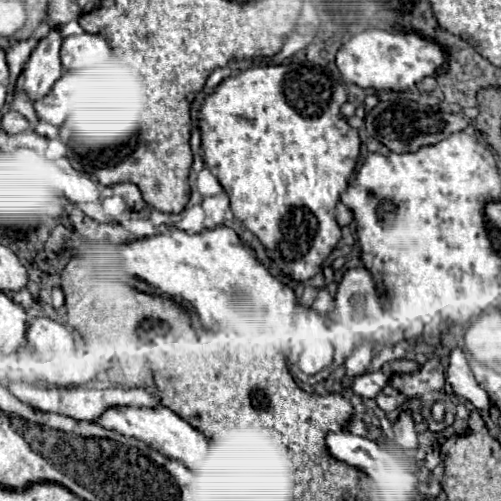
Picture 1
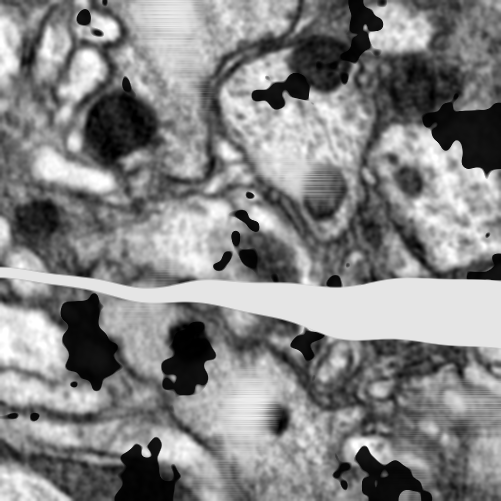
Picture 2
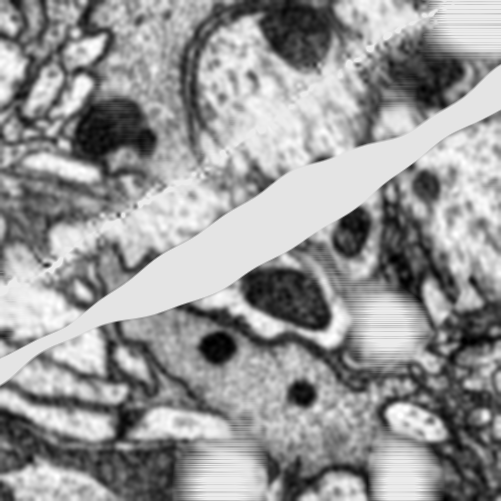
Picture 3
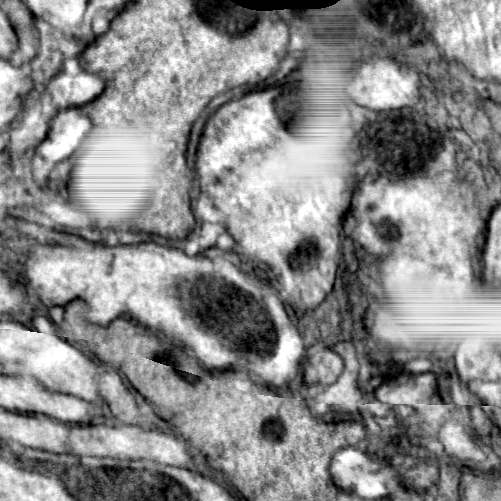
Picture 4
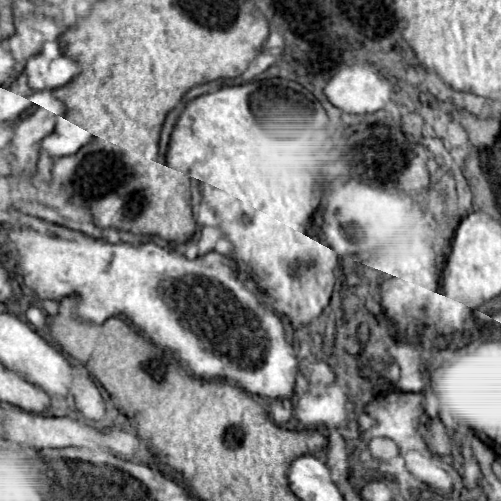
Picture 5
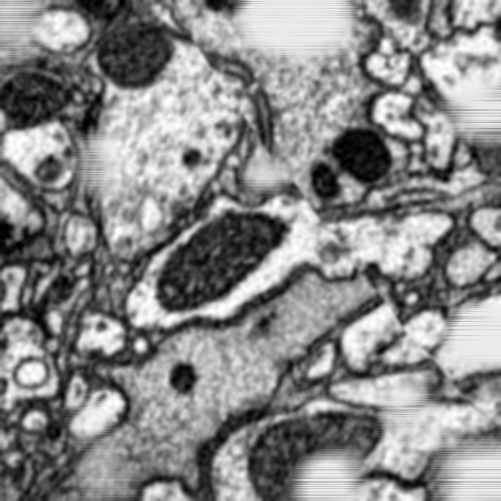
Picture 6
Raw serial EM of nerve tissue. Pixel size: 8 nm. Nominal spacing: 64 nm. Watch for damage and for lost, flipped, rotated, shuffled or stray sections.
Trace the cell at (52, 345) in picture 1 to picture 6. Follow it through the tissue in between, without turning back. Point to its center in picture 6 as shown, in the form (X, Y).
(322, 360)

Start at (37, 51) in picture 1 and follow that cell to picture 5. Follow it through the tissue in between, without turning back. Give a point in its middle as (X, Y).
(28, 135)

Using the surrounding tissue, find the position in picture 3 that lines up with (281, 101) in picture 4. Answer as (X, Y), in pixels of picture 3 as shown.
(268, 23)

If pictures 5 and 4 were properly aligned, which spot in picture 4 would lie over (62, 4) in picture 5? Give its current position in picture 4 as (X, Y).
(80, 22)

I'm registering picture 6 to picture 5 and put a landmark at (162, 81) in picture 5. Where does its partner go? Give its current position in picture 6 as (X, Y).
(271, 63)

